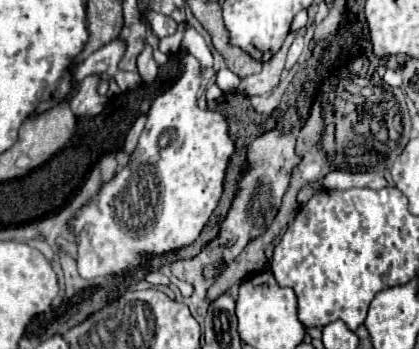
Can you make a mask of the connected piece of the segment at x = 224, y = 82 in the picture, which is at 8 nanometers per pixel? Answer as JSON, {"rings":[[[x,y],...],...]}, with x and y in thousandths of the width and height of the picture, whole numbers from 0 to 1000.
{"rings":[[[525,198],[518,206],[516,238],[532,266],[558,266],[575,235],[575,226],[544,198]]]}

